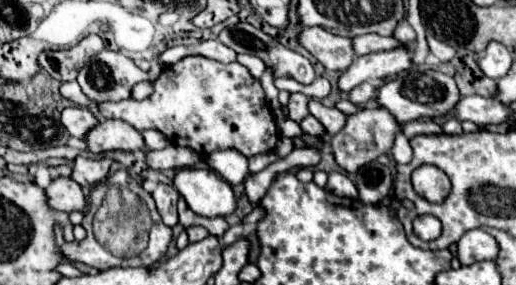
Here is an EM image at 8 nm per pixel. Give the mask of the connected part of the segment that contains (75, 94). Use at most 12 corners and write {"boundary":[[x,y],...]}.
{"boundary":[[63,82],[61,94],[91,110],[99,118],[99,108],[79,88],[79,84]]}

